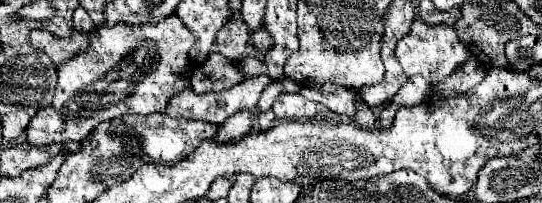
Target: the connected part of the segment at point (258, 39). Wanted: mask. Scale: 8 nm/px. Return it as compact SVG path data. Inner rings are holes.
M263 28L257 30L257 32L253 32L251 38L253 38L253 44L255 44L257 48L261 48L259 54L263 54L267 48L271 48L271 38L267 36L267 32L263 32Z

